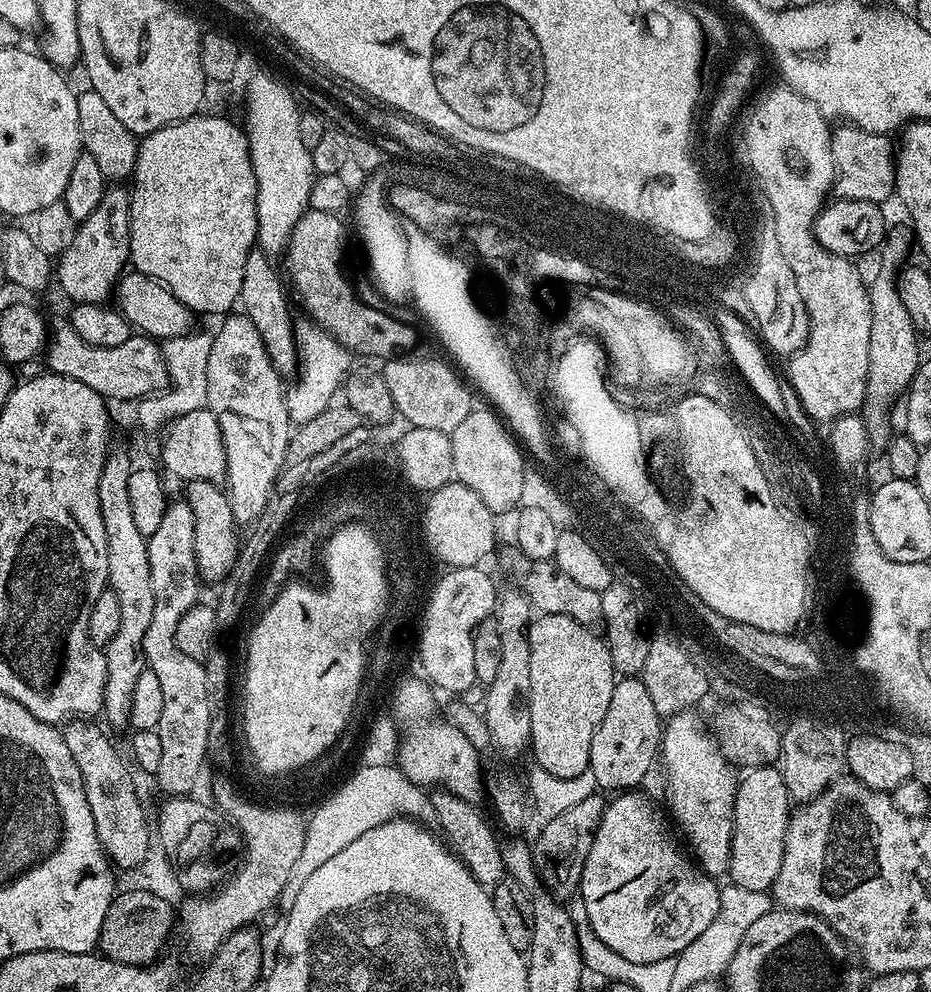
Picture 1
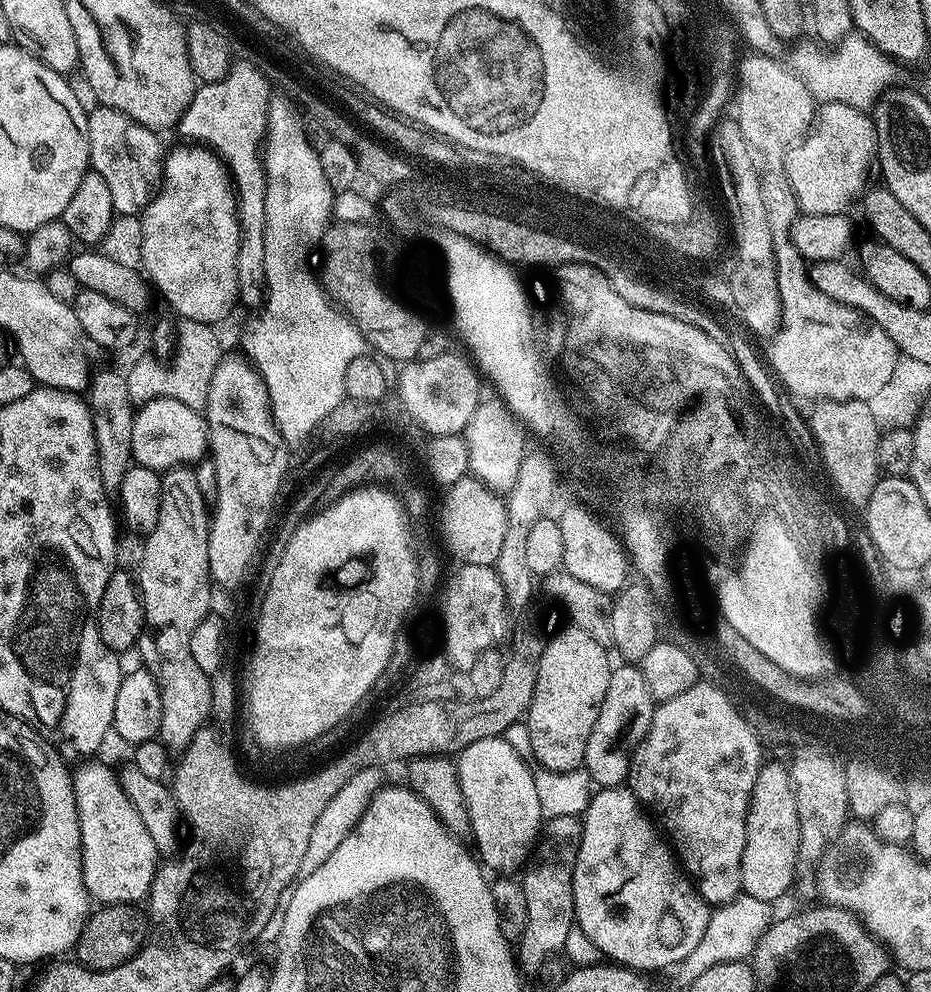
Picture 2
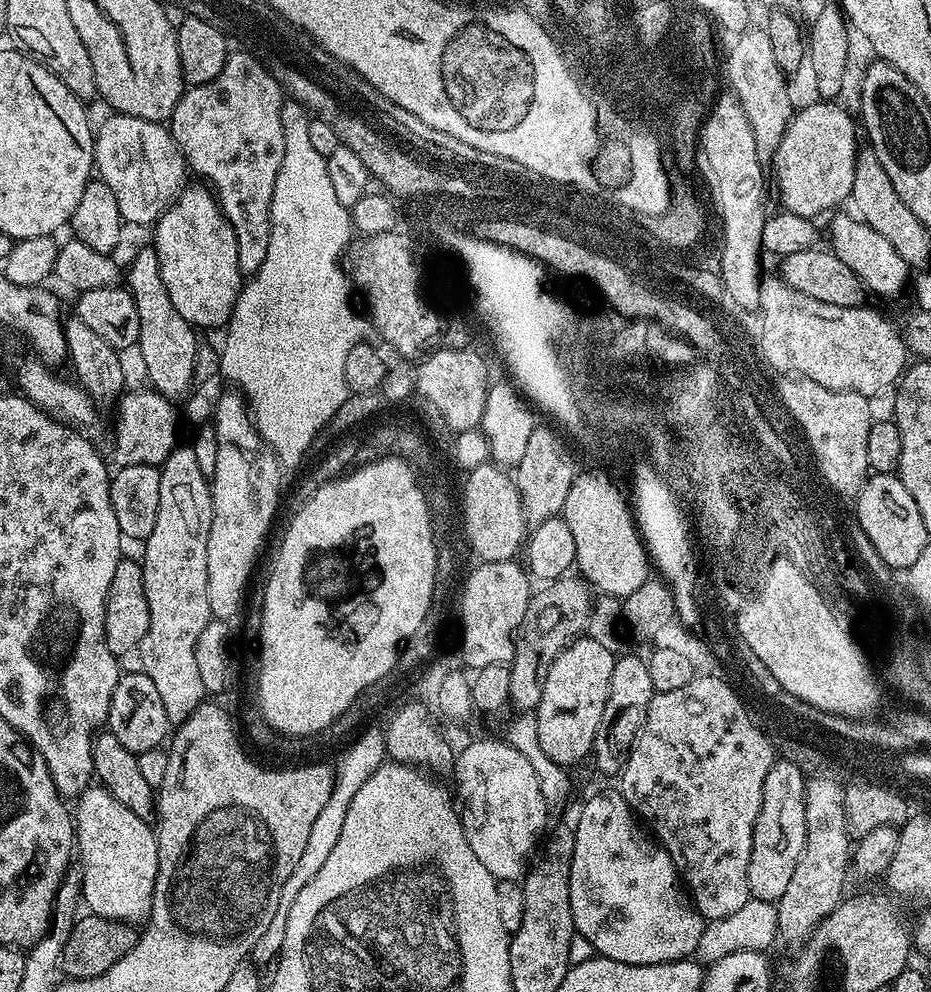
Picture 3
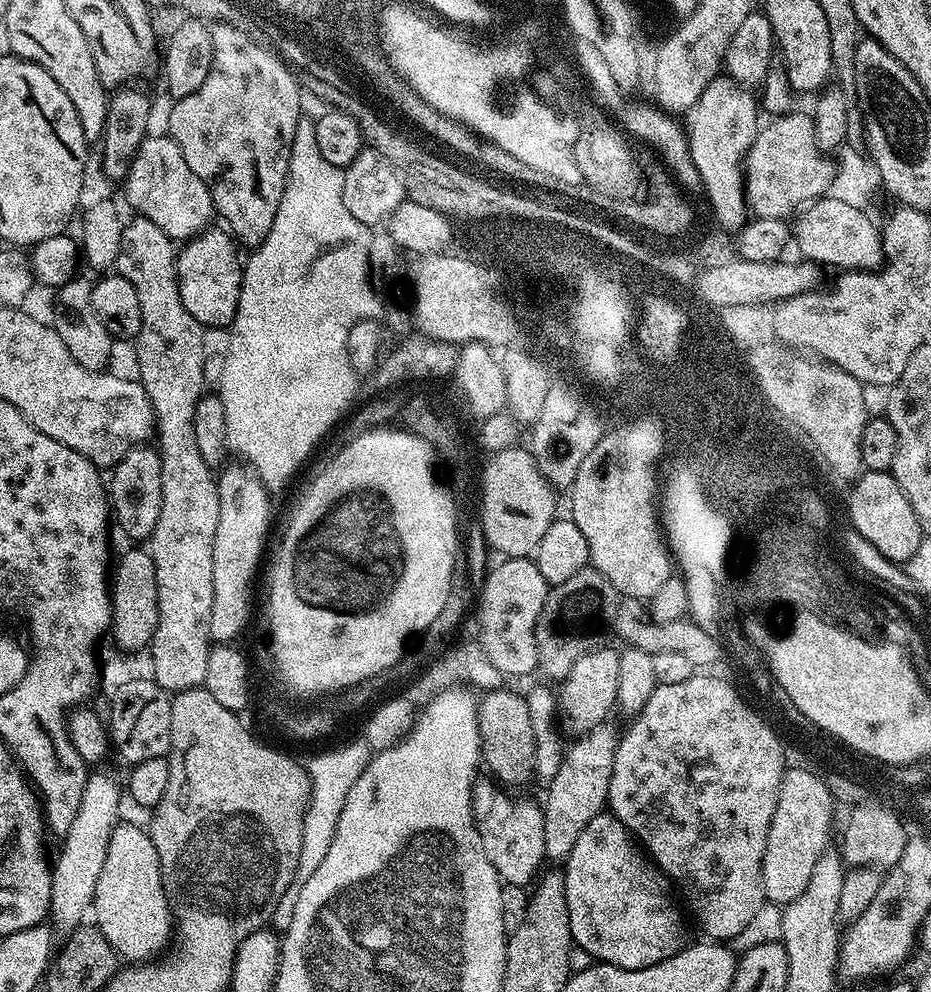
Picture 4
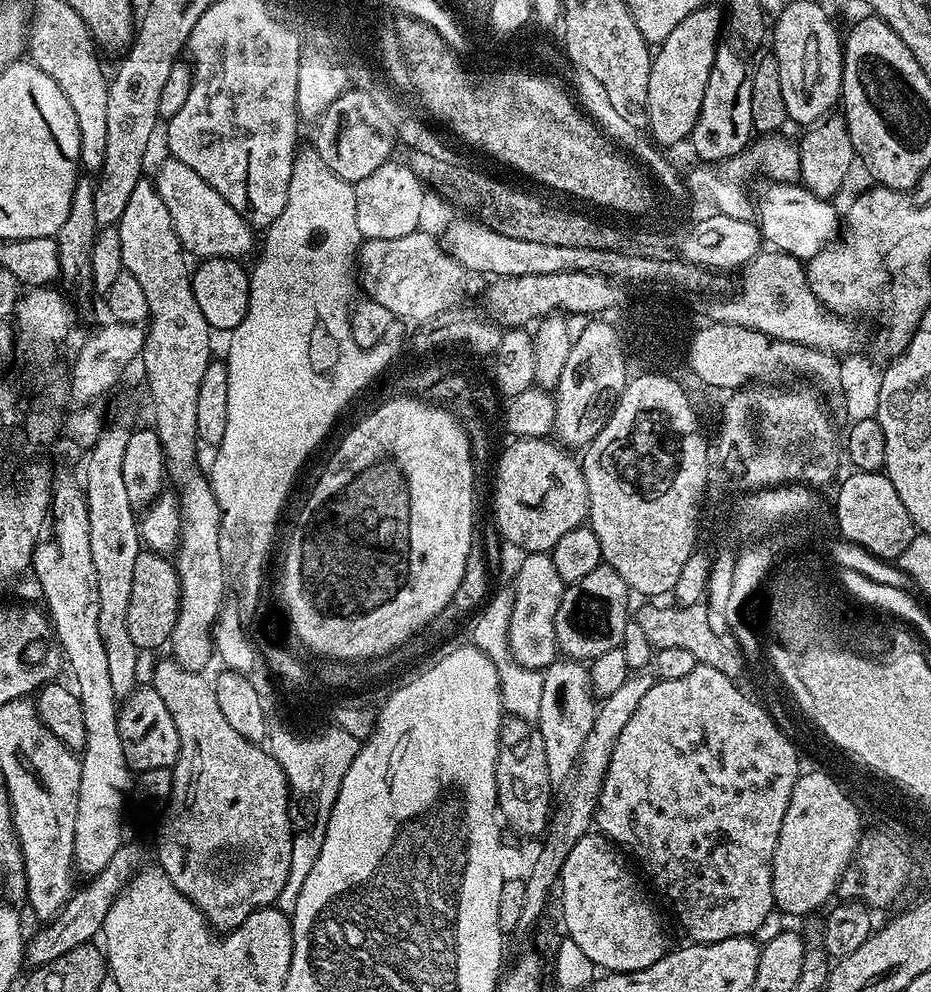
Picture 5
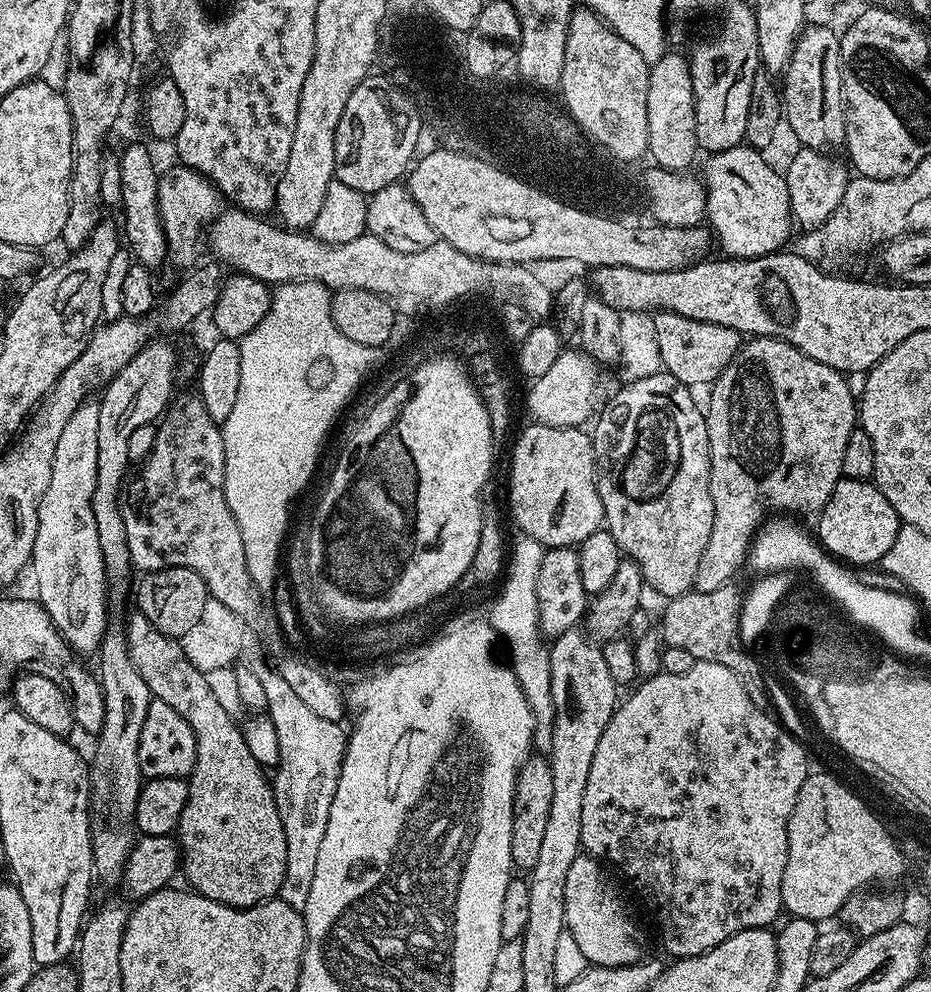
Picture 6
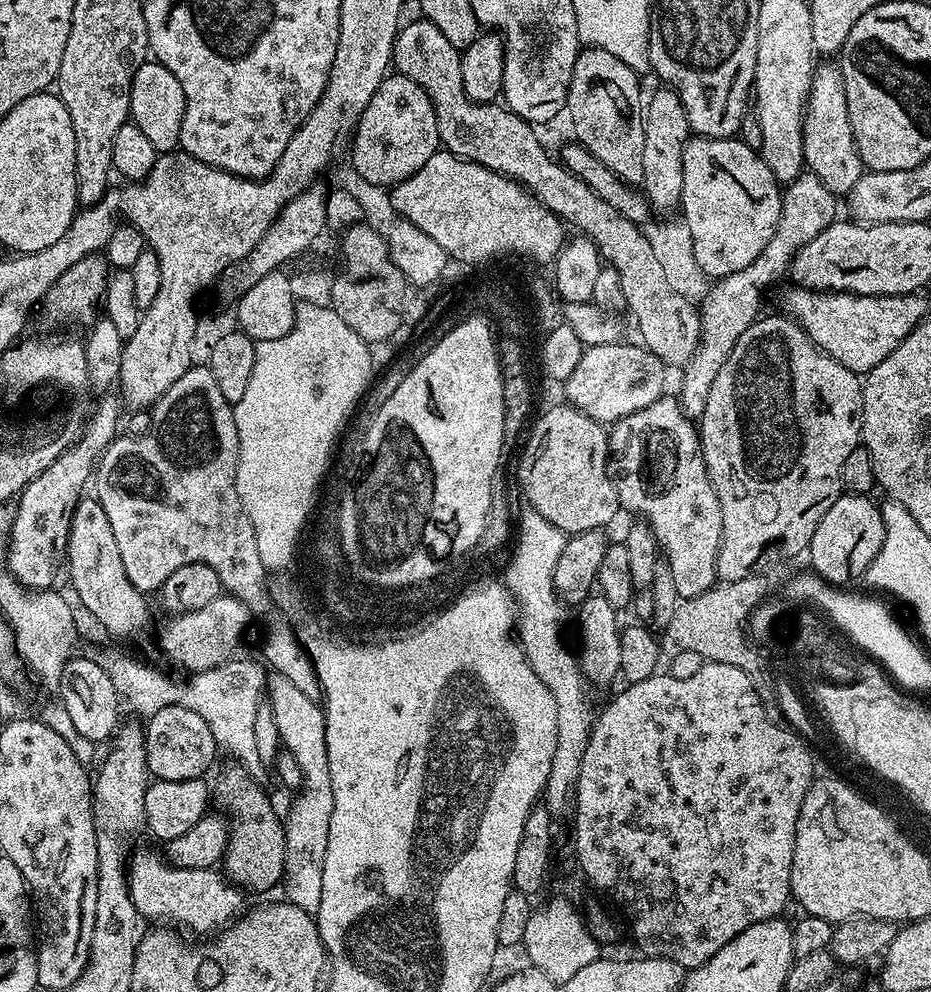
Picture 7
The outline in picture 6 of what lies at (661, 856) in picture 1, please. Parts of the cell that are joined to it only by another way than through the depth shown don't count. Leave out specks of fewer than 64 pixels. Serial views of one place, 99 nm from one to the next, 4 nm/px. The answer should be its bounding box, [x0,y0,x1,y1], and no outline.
[566,854,644,968]

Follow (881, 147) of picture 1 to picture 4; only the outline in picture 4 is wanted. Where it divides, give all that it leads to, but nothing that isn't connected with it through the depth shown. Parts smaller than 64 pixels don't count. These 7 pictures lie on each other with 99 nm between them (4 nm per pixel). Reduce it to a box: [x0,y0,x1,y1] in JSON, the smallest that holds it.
[744,110,836,220]

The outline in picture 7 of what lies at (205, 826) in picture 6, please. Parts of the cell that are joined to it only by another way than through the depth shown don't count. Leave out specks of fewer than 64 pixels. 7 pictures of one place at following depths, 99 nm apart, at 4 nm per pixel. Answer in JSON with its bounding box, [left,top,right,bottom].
[66,498,286,892]

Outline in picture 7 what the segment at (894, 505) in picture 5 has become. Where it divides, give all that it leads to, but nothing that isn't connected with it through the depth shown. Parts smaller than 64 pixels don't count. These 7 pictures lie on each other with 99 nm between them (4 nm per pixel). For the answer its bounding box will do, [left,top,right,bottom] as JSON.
[806,494,886,586]

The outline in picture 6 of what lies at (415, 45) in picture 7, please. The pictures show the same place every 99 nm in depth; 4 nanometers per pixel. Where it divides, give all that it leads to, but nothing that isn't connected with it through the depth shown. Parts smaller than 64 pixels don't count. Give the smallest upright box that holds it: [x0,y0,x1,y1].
[654,311,742,388]

